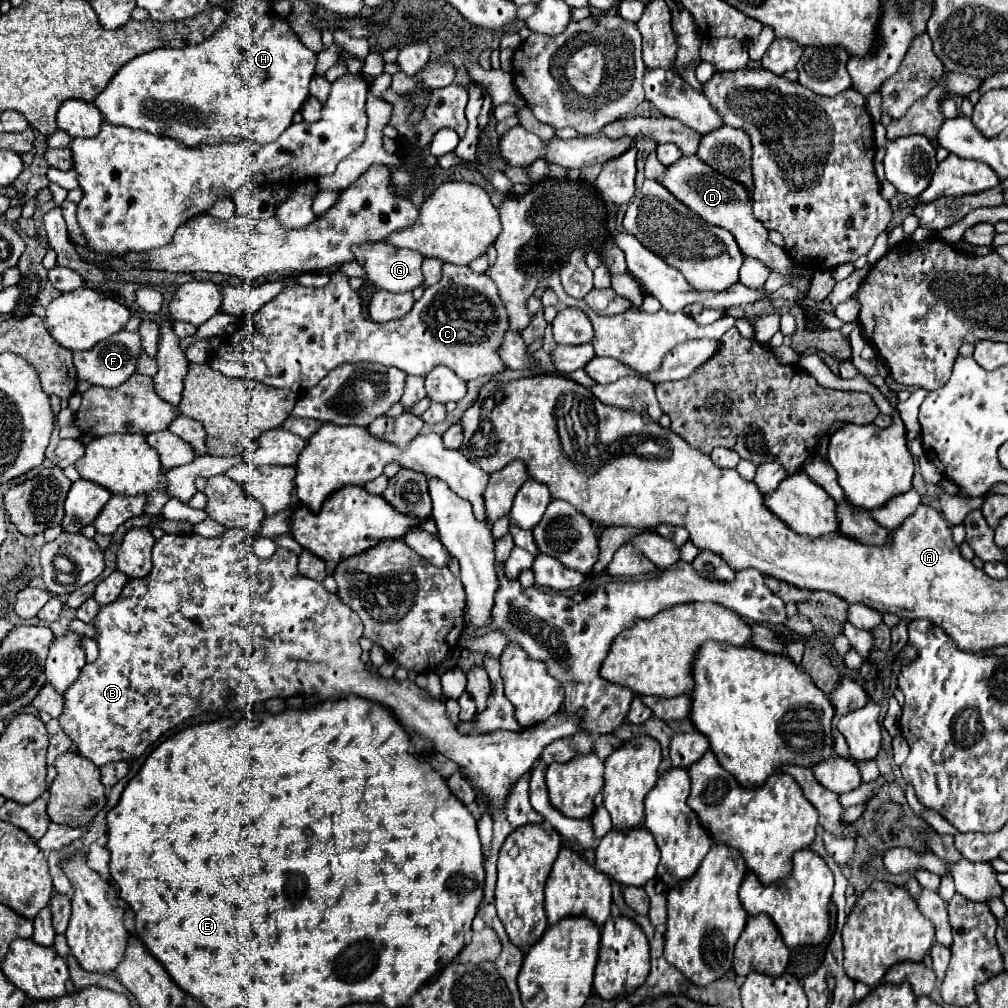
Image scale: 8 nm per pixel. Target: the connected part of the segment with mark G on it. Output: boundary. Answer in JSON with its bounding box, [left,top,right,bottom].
[354,243,424,293]

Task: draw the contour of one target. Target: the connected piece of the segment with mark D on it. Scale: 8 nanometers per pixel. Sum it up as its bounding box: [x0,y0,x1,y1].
[660,155,810,293]

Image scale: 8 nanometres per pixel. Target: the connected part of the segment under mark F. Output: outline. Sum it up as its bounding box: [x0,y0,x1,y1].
[72,331,140,387]

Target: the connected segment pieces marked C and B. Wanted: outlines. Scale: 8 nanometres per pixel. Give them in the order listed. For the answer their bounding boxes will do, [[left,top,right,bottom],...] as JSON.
[[208,263,508,393],[58,529,586,805]]

